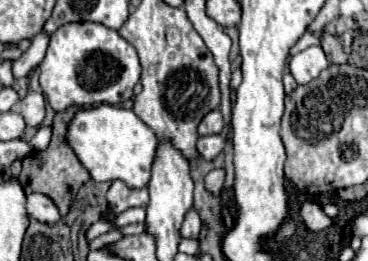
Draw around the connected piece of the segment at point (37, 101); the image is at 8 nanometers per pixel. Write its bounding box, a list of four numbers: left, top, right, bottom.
[18,91,46,127]

